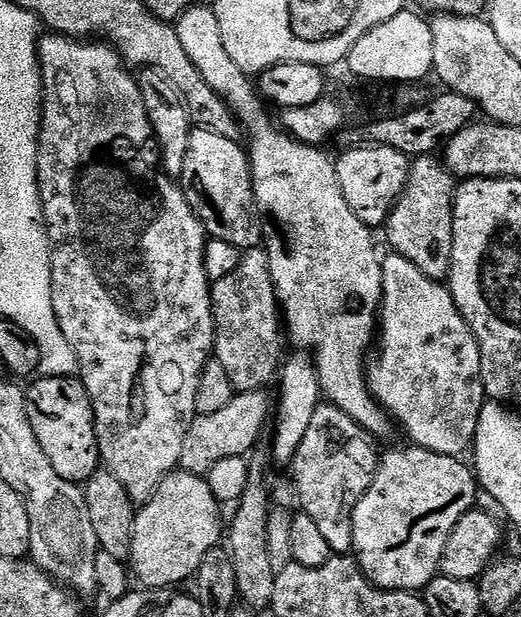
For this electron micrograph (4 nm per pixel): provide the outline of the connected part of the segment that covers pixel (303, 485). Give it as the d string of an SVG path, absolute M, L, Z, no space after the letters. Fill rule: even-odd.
M322 402L304 436L291 465L293 484L301 499L300 511L313 519L334 554L353 552L353 515L359 498L367 494L377 473L378 441L355 418L343 414L339 406Z

